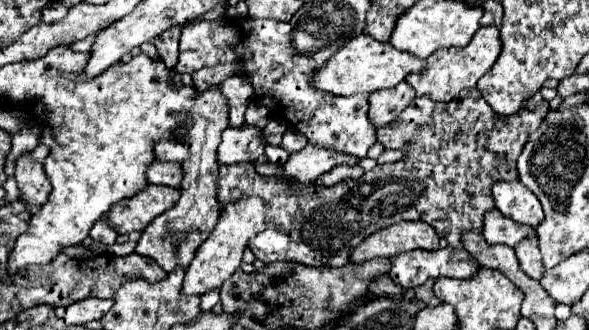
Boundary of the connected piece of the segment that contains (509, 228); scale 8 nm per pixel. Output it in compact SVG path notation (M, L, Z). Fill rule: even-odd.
M493 208L491 212L487 212L481 234L489 244L505 244L505 246L513 248L523 238L535 234L535 230L525 224L515 224L515 222L507 220L507 216L503 216L499 210Z

